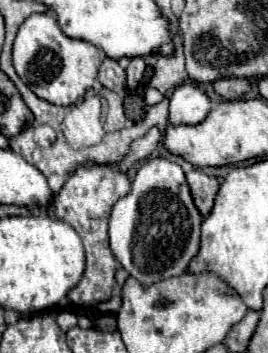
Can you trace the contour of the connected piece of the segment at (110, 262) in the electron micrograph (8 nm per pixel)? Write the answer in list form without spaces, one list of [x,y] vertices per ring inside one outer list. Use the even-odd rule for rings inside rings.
[[[88,164],[88,168],[78,168],[68,182],[60,188],[60,192],[54,194],[54,210],[56,216],[80,234],[86,250],[86,270],[76,288],[68,294],[68,300],[74,306],[96,306],[100,302],[106,302],[112,294],[114,286],[114,270],[116,270],[116,258],[110,252],[108,246],[108,218],[112,212],[112,206],[130,192],[128,176],[118,172],[110,166],[98,166]]]

